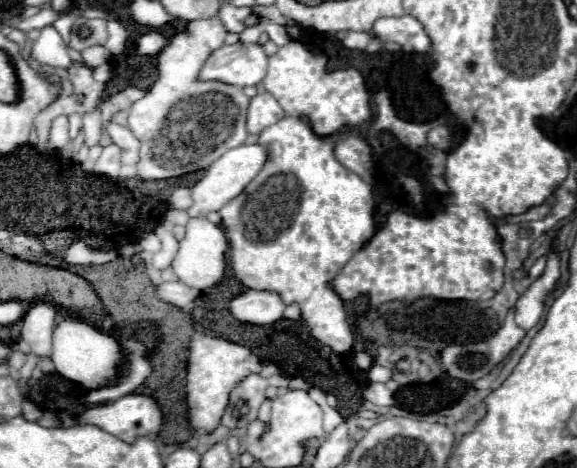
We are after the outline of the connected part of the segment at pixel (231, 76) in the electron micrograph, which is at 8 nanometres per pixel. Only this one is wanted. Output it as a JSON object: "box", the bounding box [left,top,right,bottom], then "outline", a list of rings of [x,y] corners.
{"box":[200,43,268,87],"outline":[[[234,43],[220,47],[206,59],[200,71],[202,81],[222,81],[236,87],[258,85],[268,69],[268,57],[262,45]]]}

